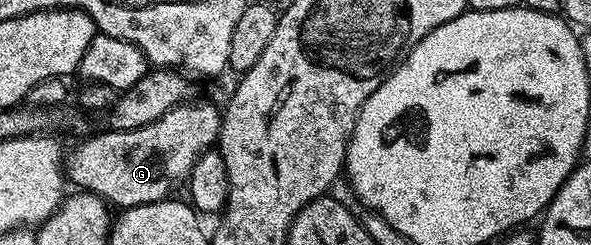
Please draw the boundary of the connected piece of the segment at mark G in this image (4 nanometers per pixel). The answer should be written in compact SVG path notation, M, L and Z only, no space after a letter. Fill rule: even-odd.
M194 101L175 105L154 123L137 129L109 128L108 133L86 138L67 154L67 180L73 181L77 190L98 195L117 210L165 200L179 181L187 182L200 154L213 148L220 135L221 110L208 101Z

